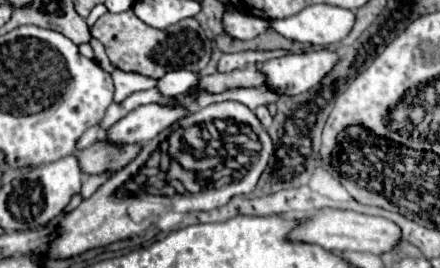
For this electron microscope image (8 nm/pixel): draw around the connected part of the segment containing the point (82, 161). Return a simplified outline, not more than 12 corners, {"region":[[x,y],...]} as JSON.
{"region":[[96,140],[76,152],[84,174],[114,174],[140,154],[140,144]]}

